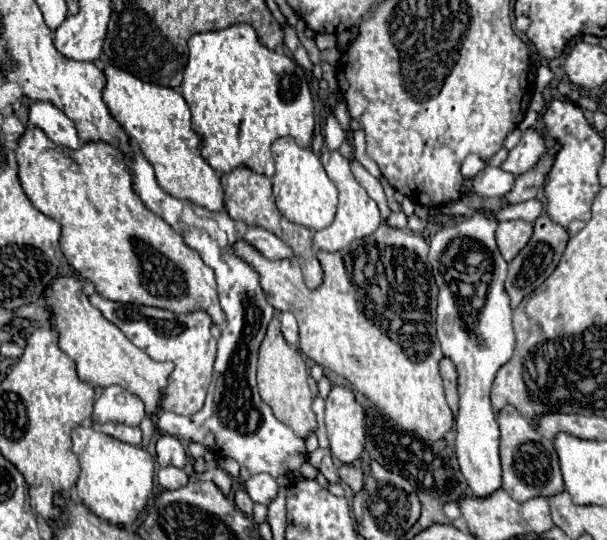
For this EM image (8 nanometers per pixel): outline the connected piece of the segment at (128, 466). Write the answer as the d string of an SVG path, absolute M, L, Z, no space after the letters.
M90 426L74 428L74 454L80 460L82 474L76 482L80 500L110 524L132 524L144 510L154 488L154 460L142 446L120 442Z

